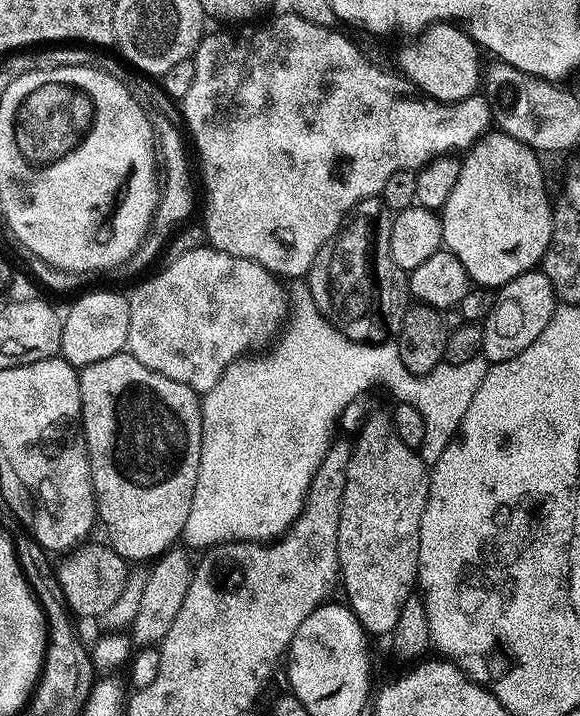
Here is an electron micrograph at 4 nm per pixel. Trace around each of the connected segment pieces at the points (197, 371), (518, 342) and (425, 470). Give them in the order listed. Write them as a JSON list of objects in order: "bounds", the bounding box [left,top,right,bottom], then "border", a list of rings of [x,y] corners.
[{"bounds":[127,246,284,394],"border":[[[211,246],[192,248],[172,260],[157,276],[144,280],[128,296],[130,334],[127,351],[151,372],[174,378],[198,394],[209,392],[251,344],[276,332],[284,316],[284,288],[273,273],[253,260],[231,256]]]},{"bounds":[483,270,558,361],"border":[[[543,270],[524,272],[518,278],[514,278],[509,284],[496,292],[496,301],[490,310],[490,314],[483,320],[484,329],[484,351],[483,355],[489,361],[509,360],[546,330],[546,322],[556,313],[558,297],[552,288],[550,278],[546,278]]]},{"bounds":[338,415,430,637],"border":[[[391,415],[371,416],[359,425],[352,444],[346,490],[340,499],[338,558],[346,603],[365,633],[375,637],[395,633],[398,614],[418,584],[420,523],[428,501],[430,468],[417,449],[398,438]]]}]

